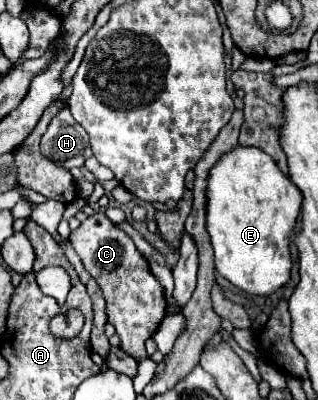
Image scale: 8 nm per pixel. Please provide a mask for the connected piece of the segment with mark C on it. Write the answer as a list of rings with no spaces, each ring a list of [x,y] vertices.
[[[95,212],[85,222],[81,222],[81,226],[71,232],[69,240],[75,252],[79,254],[85,270],[97,280],[103,290],[109,322],[115,326],[117,336],[121,338],[119,348],[135,362],[143,360],[147,356],[145,340],[157,332],[167,308],[163,288],[151,274],[147,260],[135,248],[133,240],[119,228],[115,228],[115,224],[105,216],[105,212]]]

